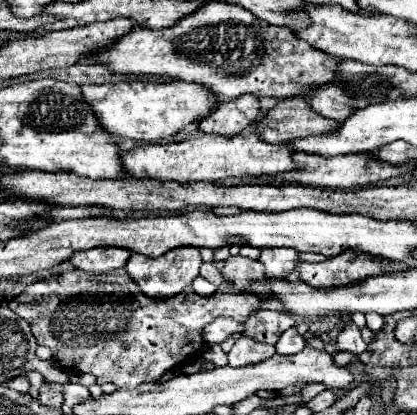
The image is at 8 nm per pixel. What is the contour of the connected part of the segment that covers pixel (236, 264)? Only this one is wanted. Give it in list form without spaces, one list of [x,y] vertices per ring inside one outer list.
[[[230,257],[226,259],[222,267],[222,275],[226,281],[234,285],[244,285],[250,279],[262,279],[264,277],[264,265],[260,259],[248,259],[248,257]]]

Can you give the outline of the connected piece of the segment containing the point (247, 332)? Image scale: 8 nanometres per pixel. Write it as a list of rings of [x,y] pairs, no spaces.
[[[256,311],[250,315],[250,319],[246,323],[242,323],[242,335],[262,341],[262,343],[270,343],[274,345],[278,341],[278,337],[290,329],[294,325],[294,317],[288,313],[278,313],[278,311]]]

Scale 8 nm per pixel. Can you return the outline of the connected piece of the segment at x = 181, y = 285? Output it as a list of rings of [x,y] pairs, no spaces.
[[[176,247],[174,251],[168,251],[156,259],[132,253],[132,257],[126,263],[126,271],[138,283],[138,287],[144,295],[164,299],[164,297],[172,297],[172,295],[182,293],[192,283],[192,279],[198,275],[200,265],[202,265],[202,257],[200,257],[198,247]]]

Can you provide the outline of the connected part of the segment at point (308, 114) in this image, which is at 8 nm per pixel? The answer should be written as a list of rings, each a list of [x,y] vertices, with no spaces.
[[[298,97],[298,107],[280,101],[276,107],[268,109],[260,121],[254,123],[254,129],[262,141],[282,143],[294,137],[310,137],[314,133],[334,129],[334,121],[314,113],[310,105]]]

